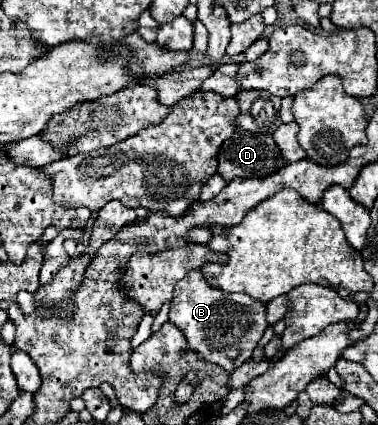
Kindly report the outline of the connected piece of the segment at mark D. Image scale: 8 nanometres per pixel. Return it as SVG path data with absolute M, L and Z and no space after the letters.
M234 131L218 151L218 175L226 181L234 177L268 177L284 165L286 159L272 135Z

